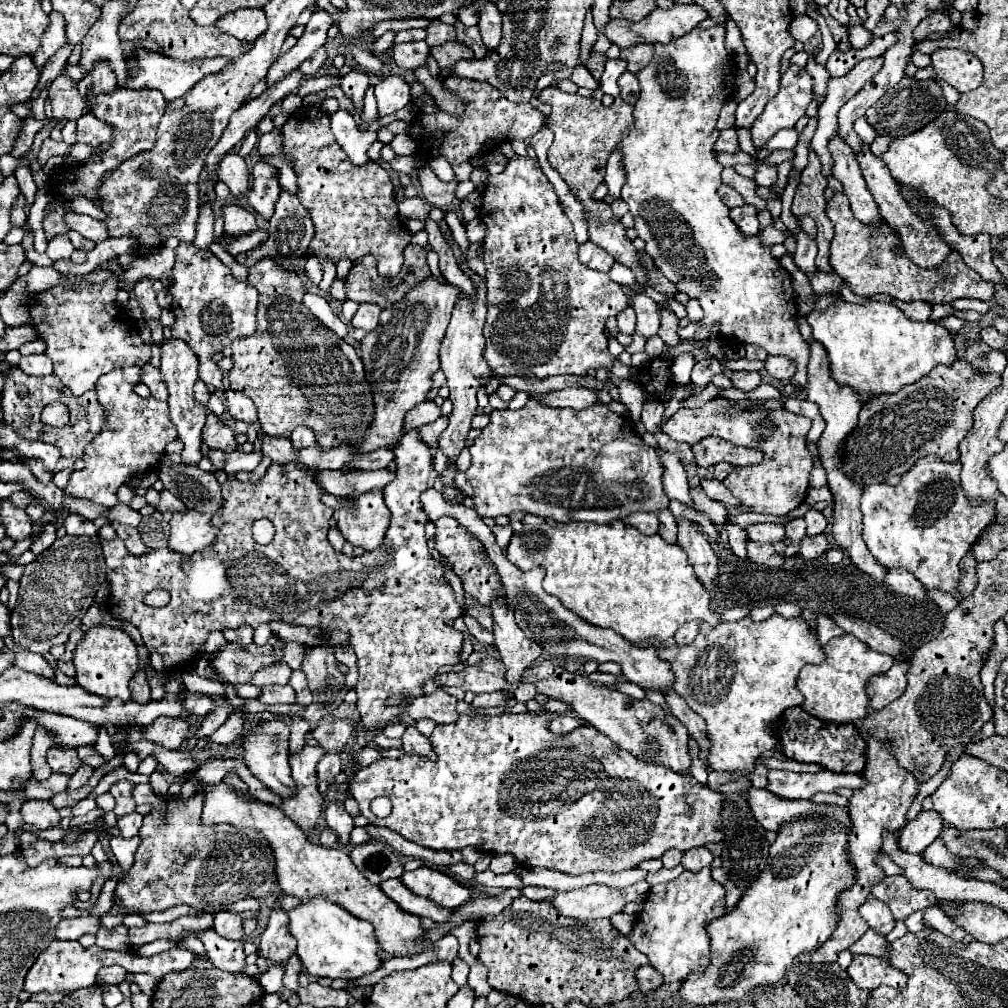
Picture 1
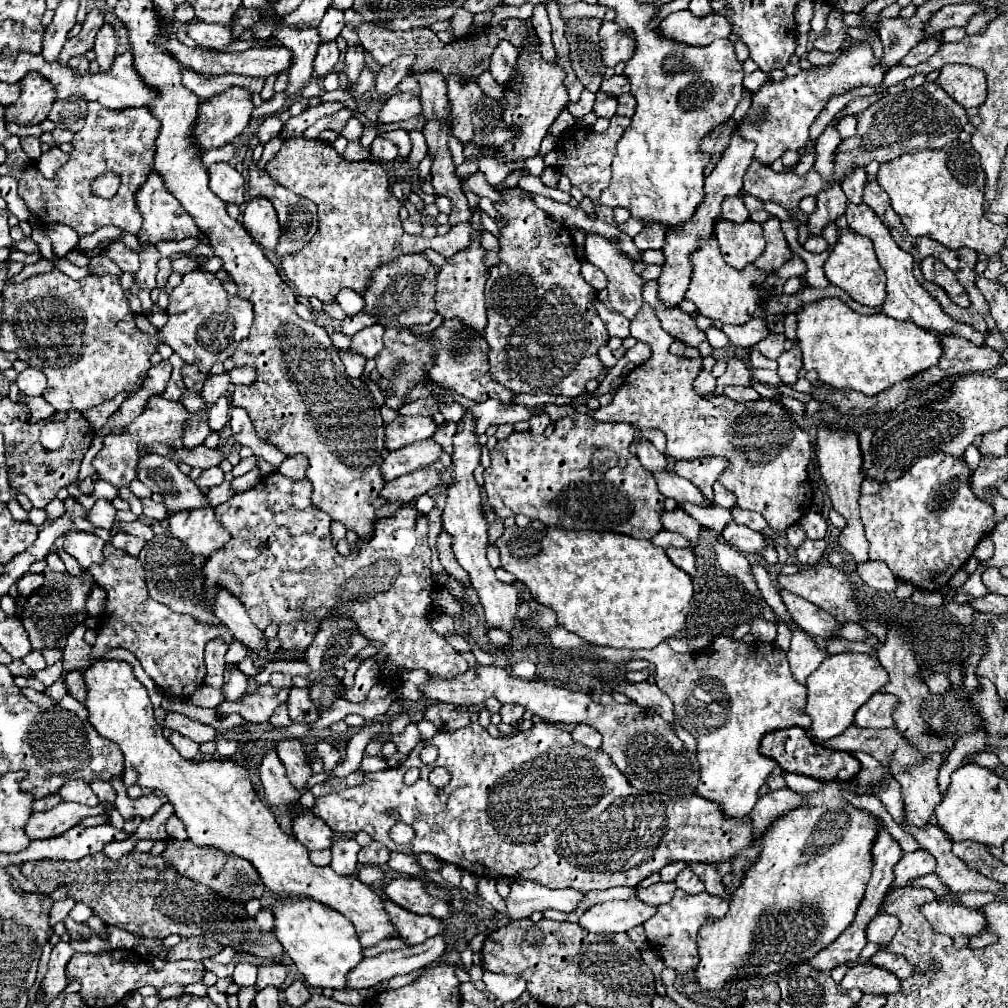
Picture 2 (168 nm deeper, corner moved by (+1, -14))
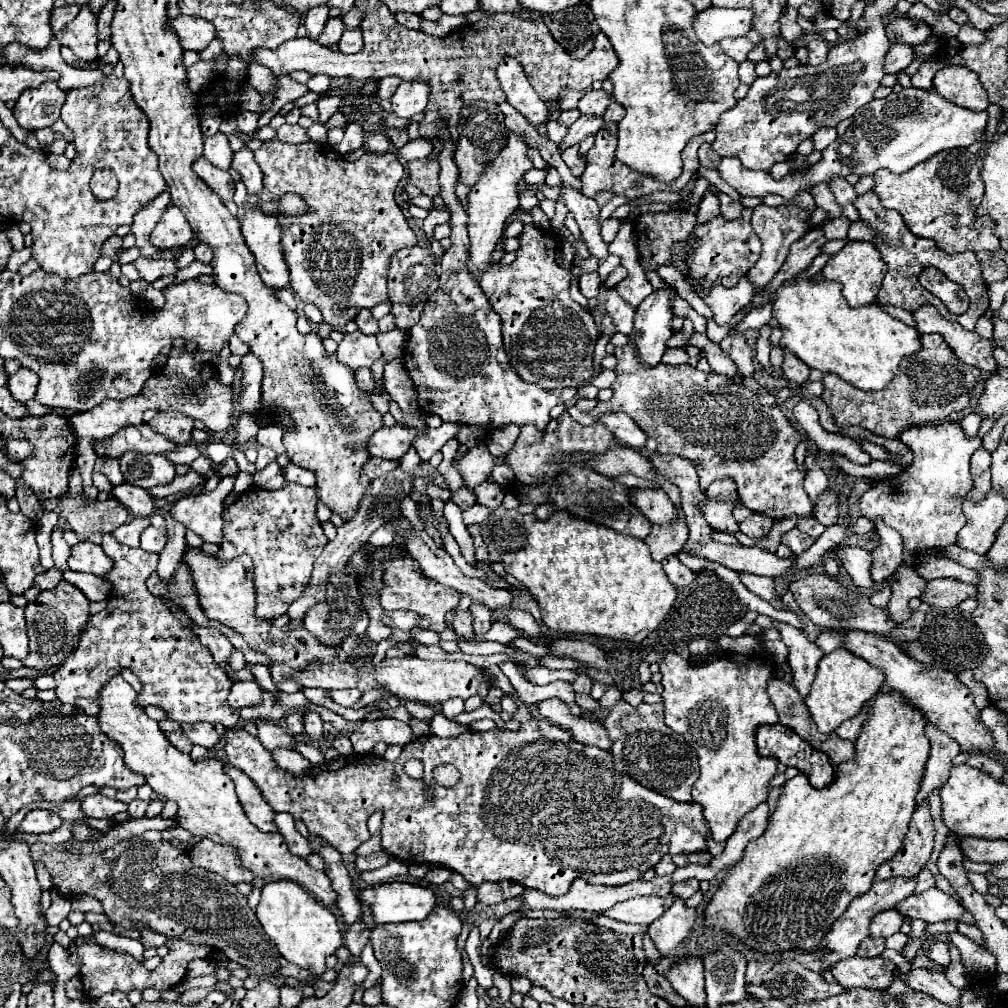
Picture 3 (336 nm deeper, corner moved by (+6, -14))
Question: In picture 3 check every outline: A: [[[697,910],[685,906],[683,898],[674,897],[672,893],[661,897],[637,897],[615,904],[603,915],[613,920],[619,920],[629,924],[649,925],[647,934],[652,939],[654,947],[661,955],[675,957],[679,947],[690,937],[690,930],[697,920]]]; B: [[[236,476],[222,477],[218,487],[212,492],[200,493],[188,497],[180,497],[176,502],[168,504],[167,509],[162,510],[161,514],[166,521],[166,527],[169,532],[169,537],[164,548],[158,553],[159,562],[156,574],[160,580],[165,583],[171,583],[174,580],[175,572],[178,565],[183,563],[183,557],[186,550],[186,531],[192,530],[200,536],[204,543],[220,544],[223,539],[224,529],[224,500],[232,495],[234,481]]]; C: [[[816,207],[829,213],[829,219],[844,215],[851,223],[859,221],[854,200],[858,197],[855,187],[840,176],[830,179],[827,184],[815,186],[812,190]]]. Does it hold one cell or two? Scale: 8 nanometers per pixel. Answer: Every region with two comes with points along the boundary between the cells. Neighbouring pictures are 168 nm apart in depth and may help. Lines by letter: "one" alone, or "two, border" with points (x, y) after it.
A: two, border (675, 897), (661, 916), (649, 925)
B: two, border (166, 509), (177, 519), (187, 529)
C: two, border (825, 184), (832, 193), (841, 214)

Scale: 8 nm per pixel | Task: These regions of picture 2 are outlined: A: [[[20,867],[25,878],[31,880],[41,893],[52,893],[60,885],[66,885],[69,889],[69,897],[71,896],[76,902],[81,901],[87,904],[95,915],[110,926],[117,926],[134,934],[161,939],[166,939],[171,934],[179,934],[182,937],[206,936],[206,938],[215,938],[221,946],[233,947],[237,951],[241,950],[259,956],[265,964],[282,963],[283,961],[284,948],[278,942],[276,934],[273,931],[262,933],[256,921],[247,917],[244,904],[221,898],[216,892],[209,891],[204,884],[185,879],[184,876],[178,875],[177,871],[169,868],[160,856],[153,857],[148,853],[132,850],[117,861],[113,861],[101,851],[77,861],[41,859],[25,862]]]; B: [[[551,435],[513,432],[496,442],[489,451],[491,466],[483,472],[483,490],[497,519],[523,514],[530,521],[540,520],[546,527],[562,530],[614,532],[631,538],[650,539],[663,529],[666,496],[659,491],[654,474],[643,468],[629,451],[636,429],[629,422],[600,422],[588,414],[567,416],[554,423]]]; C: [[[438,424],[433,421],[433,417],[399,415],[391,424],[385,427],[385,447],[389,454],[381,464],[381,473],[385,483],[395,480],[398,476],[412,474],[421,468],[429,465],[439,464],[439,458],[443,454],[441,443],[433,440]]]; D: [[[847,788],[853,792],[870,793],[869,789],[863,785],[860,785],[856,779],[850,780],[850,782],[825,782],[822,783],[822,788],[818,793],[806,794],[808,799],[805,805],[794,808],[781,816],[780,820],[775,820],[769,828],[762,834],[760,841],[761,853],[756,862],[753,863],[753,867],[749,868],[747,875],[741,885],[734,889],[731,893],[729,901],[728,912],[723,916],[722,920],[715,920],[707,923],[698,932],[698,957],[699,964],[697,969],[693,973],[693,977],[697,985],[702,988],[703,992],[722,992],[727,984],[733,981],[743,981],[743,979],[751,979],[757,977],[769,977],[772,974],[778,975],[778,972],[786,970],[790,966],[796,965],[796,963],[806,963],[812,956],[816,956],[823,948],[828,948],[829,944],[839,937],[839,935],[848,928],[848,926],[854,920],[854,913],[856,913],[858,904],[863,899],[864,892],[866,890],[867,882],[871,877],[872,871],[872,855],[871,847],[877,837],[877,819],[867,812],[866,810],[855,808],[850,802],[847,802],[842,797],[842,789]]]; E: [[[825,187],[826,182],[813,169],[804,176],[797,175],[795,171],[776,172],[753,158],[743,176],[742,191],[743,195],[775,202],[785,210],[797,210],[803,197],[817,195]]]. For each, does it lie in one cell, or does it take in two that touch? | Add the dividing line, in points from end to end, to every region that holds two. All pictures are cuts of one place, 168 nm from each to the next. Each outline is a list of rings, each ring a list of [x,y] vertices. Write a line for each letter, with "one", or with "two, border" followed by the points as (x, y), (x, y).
A: one
B: one
C: two, border (431, 437), (418, 439), (389, 451)
D: one
E: one

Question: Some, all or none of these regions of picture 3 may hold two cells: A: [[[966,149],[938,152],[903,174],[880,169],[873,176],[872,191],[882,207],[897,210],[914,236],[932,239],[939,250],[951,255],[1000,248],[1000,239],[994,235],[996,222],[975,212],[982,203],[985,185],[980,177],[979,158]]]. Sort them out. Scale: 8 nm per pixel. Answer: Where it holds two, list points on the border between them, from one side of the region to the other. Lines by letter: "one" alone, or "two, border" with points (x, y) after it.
A: one

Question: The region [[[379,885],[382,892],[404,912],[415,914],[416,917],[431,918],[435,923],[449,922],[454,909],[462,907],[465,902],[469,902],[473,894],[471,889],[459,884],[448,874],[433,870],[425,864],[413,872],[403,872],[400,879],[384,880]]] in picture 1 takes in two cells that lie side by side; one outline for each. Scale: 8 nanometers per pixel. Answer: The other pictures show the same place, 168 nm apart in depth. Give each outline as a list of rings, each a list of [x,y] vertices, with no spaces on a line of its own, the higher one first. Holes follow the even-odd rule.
[[[425,864],[417,870],[413,870],[413,872],[403,872],[399,881],[410,892],[430,898],[430,900],[448,910],[462,907],[462,904],[469,902],[473,894],[471,889],[459,884],[448,874],[433,870]]]
[[[398,878],[384,880],[379,885],[382,892],[408,914],[415,914],[416,917],[431,918],[435,923],[449,922],[450,917],[452,917],[454,910],[442,908],[430,898],[410,892]]]

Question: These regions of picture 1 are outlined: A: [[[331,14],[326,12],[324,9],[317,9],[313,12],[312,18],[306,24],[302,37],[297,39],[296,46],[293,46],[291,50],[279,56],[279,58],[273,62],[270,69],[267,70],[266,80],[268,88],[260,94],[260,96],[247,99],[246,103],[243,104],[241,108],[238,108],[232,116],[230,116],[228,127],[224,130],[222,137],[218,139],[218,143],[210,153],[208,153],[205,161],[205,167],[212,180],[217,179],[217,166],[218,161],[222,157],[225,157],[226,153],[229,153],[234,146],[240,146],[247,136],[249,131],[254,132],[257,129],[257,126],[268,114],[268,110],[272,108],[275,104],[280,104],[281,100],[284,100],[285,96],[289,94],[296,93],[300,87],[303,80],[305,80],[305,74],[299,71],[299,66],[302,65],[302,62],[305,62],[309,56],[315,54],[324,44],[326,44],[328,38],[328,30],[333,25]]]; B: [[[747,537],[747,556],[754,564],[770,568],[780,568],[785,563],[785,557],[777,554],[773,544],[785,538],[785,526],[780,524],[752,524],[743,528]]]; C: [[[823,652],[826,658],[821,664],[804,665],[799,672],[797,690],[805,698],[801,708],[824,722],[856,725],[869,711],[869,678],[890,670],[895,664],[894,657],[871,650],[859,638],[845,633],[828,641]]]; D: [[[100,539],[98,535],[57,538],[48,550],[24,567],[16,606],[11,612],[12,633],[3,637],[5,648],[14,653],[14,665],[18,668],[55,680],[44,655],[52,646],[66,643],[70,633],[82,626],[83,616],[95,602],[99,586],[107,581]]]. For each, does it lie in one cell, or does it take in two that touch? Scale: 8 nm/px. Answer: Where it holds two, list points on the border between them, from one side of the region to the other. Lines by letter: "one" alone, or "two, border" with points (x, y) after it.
A: two, border (298, 68), (292, 69), (275, 84), (268, 87)
B: two, border (747, 539), (768, 542), (772, 545)
C: one
D: two, border (11, 634), (13, 639), (23, 647), (40, 653), (43, 656)

